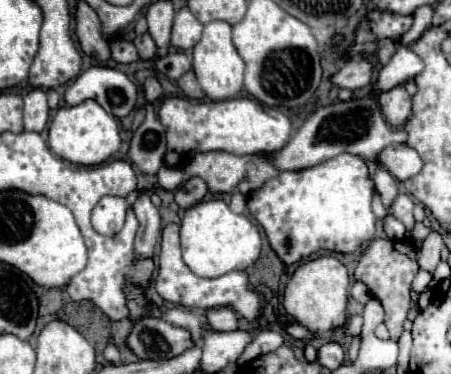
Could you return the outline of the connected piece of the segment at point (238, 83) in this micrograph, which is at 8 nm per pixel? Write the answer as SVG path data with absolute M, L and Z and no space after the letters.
M212 21L212 23L202 23L204 33L202 39L194 47L194 73L196 79L202 87L202 91L212 99L212 101L222 101L230 99L246 92L244 87L244 73L246 73L246 63L242 63L236 47L232 45L232 27L226 21Z

